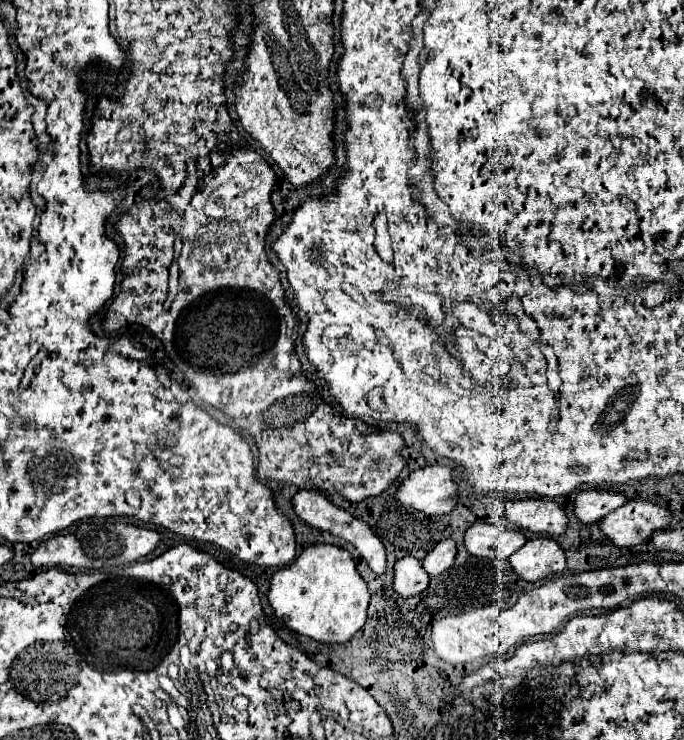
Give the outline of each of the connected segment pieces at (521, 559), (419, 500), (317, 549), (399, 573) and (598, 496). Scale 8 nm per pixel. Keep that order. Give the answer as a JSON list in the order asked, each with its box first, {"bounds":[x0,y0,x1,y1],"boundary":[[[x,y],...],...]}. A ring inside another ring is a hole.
[{"bounds":[510,538,564,582],"boundary":[[[532,538],[510,556],[512,570],[526,582],[536,582],[564,570],[564,550],[552,538]]]},{"bounds":[396,466,456,514],"boundary":[[[428,466],[410,472],[398,486],[396,500],[424,514],[448,514],[454,506],[456,484],[448,466]]]},{"bounds":[268,544,370,644],"boundary":[[[316,544],[306,548],[292,564],[274,572],[268,600],[276,618],[292,632],[326,644],[346,644],[366,624],[370,592],[348,550],[332,544]]]},{"bounds":[394,556,430,598],"boundary":[[[406,556],[406,558],[396,562],[396,566],[394,566],[394,590],[400,596],[410,598],[414,594],[420,594],[426,588],[420,584],[428,584],[428,582],[430,582],[430,578],[424,572],[420,560]]]},{"bounds":[574,490,626,524],"boundary":[[[598,490],[580,492],[574,502],[574,516],[582,524],[592,524],[604,518],[608,512],[622,506],[624,502],[626,498],[622,494],[610,494],[610,492],[598,492]]]}]

